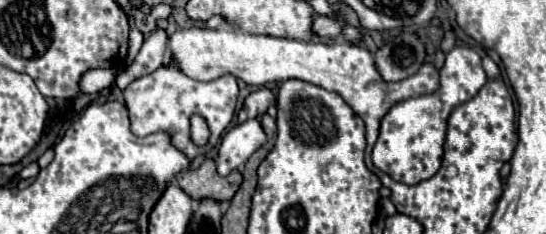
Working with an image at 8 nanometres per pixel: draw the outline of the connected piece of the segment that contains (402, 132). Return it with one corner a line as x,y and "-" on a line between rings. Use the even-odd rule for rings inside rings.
471,47
451,49
445,57
445,65
441,67
441,83
435,93
399,101
395,107
391,107
391,111
387,111
379,127
379,139
373,147
373,165
405,185
415,185
433,177
441,167
447,119
451,111
457,105
473,99
485,83
487,75
483,71
481,57

